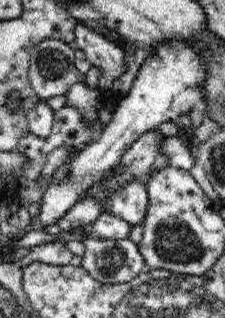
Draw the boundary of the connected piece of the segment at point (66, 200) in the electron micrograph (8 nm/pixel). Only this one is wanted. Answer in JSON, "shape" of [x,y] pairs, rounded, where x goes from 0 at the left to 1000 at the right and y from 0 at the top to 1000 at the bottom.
{"shape":[[[831,135],[738,138],[733,148],[702,154],[698,173],[649,186],[578,286],[524,318],[489,384],[453,406],[440,428],[311,506],[284,566],[267,579],[236,572],[200,591],[178,638],[182,670],[138,689],[120,726],[182,726],[218,708],[253,708],[253,695],[324,654],[413,575],[431,575],[467,544],[493,541],[493,531],[538,509],[538,491],[636,418],[689,409],[729,381],[791,387],[804,362],[867,343],[898,302],[907,252],[907,204]]]}

